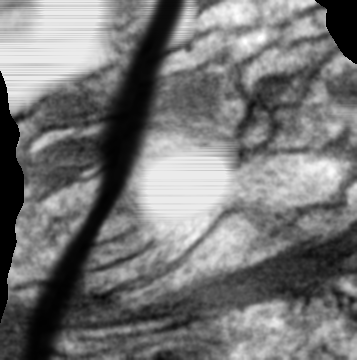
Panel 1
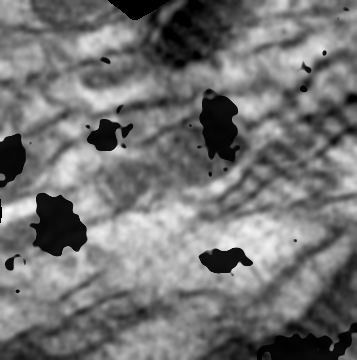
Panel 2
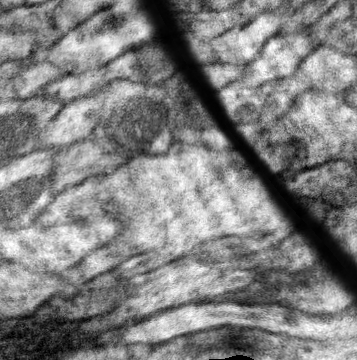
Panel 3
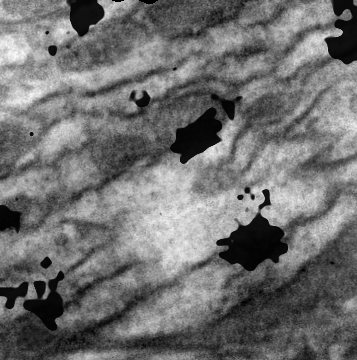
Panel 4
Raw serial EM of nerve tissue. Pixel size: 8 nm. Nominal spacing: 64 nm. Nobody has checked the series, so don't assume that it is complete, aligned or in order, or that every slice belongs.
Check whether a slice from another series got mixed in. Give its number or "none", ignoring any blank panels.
none

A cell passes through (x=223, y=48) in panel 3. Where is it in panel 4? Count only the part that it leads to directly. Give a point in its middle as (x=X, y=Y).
(x=279, y=34)

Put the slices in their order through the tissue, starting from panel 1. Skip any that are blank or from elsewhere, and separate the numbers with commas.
1, 4, 2, 3

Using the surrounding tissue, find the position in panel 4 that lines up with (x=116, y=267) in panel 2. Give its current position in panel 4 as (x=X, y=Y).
(x=111, y=240)

